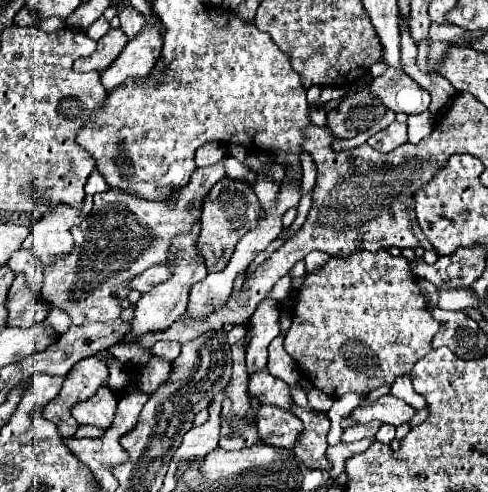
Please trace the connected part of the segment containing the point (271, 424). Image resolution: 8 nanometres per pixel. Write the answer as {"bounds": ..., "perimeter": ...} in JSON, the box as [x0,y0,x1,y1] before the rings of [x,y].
{"bounds":[255,406,303,450],"perimeter":[[[259,406],[255,420],[261,440],[277,448],[293,450],[303,430],[297,416],[293,416],[289,410],[279,410],[277,406]]]}

